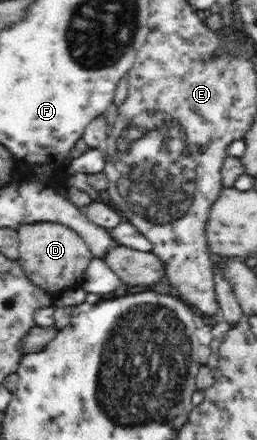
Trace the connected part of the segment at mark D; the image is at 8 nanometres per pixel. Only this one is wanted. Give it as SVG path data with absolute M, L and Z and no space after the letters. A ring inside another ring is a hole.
M56 222L24 224L17 226L16 230L19 236L17 260L32 284L40 286L50 295L82 284L86 268L93 257L76 230Z

